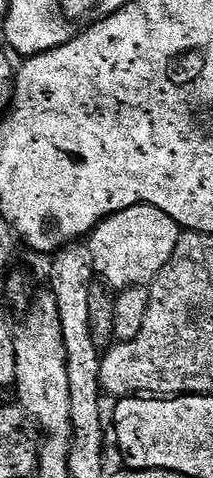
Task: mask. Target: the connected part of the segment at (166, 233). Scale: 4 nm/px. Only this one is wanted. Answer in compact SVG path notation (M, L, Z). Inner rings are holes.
M135 205L126 211L118 211L112 217L101 221L86 241L90 255L94 259L97 278L101 282L104 280L110 288L116 289L115 291L133 289L135 285L151 286L152 280L159 275L162 267L170 263L170 255L174 255L174 247L178 247L181 232L179 223L170 219L166 211L158 211L158 207Z

